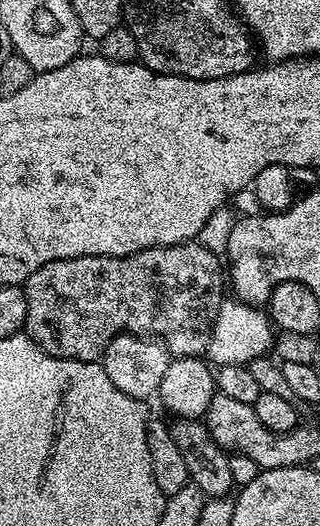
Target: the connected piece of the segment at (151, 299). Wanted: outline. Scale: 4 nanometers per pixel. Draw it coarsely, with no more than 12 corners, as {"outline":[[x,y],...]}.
{"outline":[[198,241],[50,261],[24,331],[95,363],[115,335],[203,356],[226,299]]}

